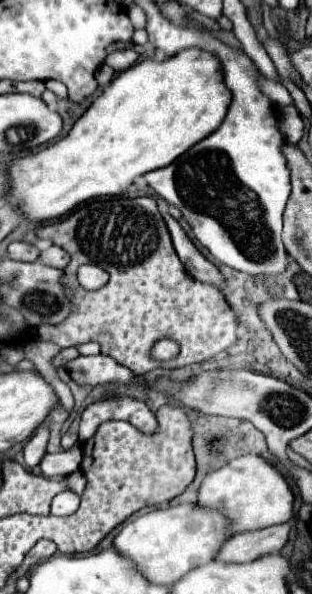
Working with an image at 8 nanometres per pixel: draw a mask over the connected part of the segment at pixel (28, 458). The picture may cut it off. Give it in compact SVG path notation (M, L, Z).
M45 421L37 427L34 435L27 441L23 453L25 453L25 463L33 469L45 453L47 453L47 441L49 441L50 430L45 425Z

